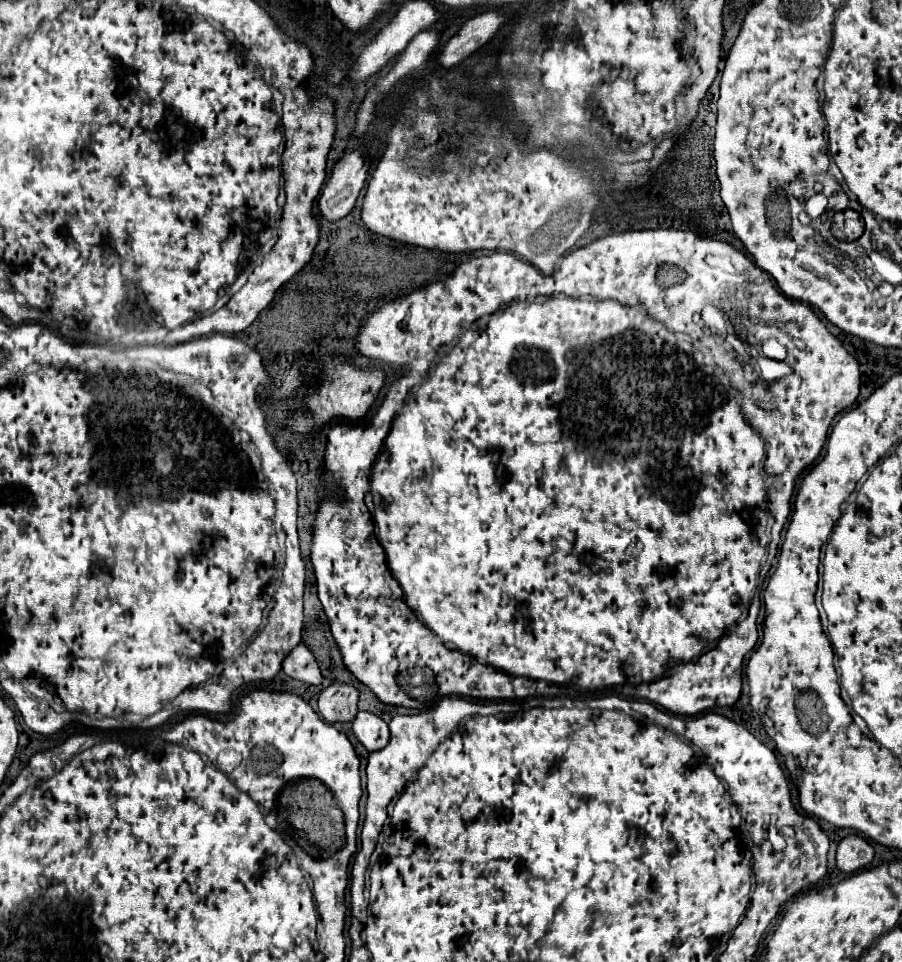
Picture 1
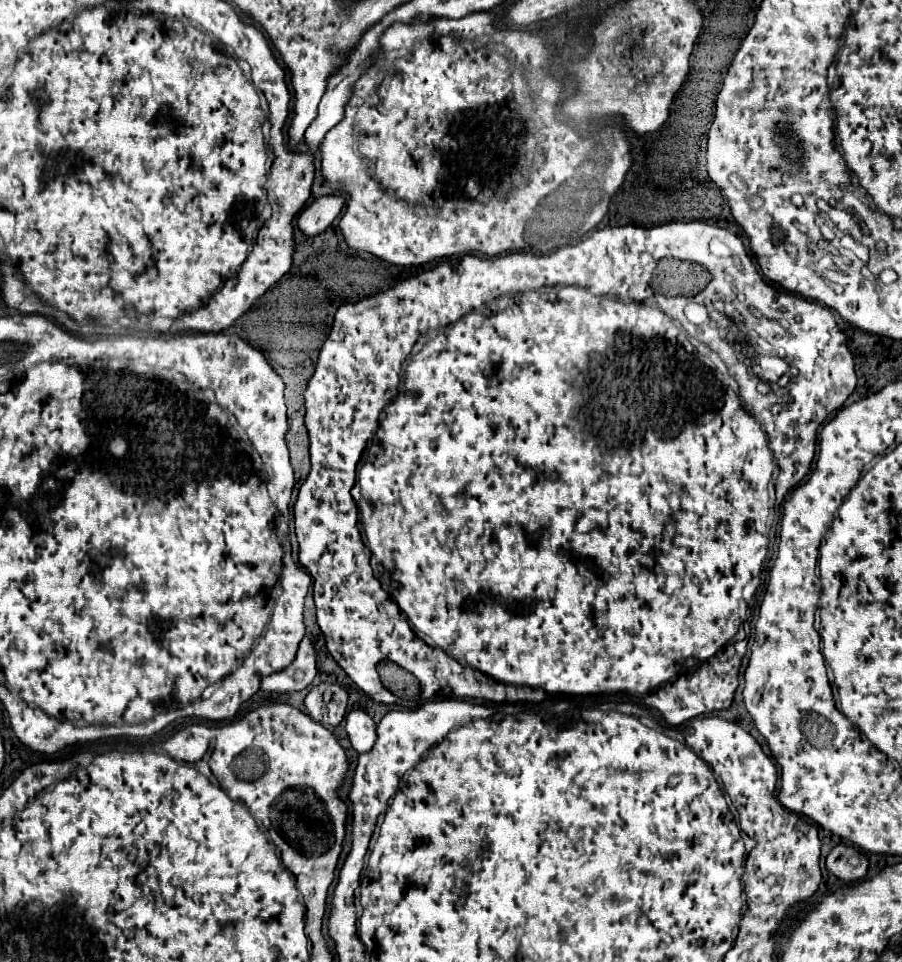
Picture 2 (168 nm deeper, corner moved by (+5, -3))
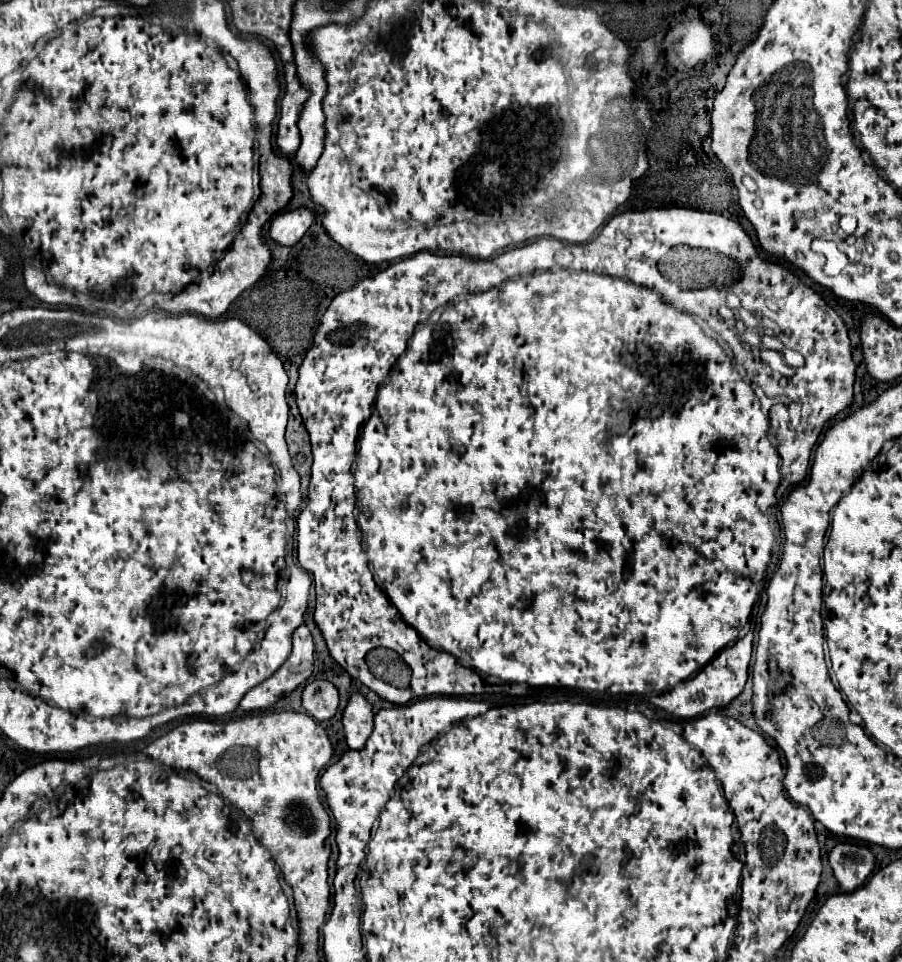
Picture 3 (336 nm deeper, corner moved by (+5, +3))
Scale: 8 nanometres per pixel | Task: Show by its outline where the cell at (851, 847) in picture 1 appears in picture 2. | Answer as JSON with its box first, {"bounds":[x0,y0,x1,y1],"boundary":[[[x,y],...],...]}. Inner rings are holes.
{"bounds":[825,845,869,883],"boundary":[[[837,845],[831,849],[825,861],[827,871],[831,871],[835,877],[839,877],[845,883],[853,883],[865,877],[869,861],[863,851],[849,847],[849,845]]]}

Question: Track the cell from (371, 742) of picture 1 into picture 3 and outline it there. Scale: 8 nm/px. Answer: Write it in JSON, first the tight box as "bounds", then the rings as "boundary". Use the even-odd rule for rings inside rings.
{"bounds":[343,695,373,749],"boundary":[[[351,695],[343,711],[343,729],[347,745],[351,749],[361,749],[369,739],[373,731],[373,709],[363,695]]]}

